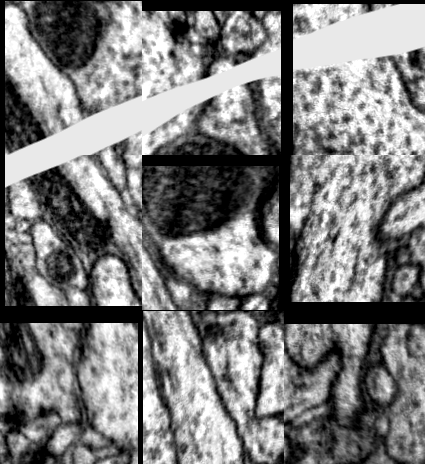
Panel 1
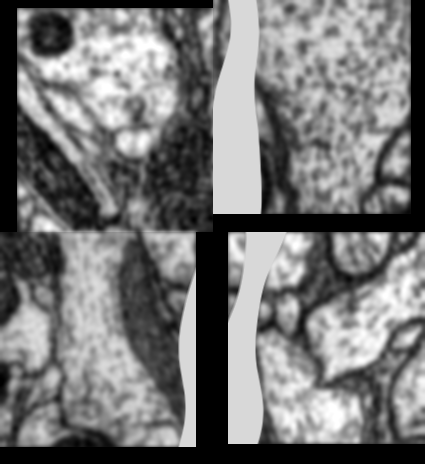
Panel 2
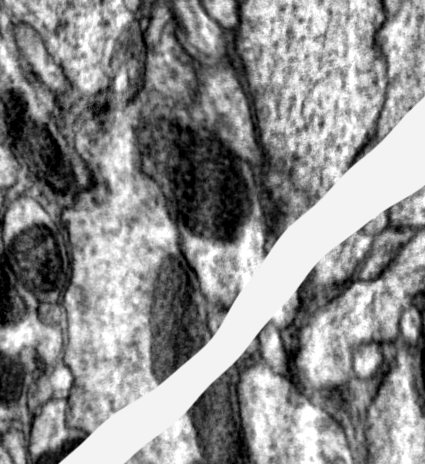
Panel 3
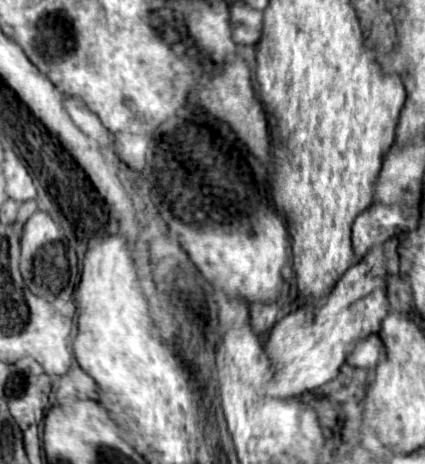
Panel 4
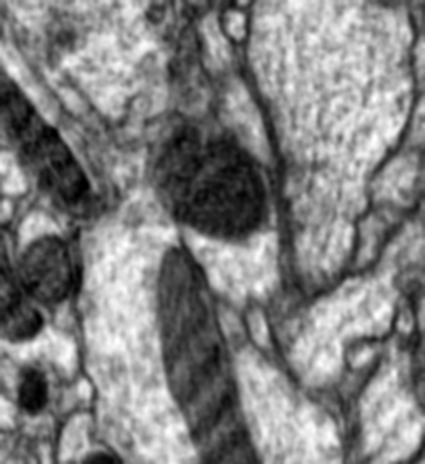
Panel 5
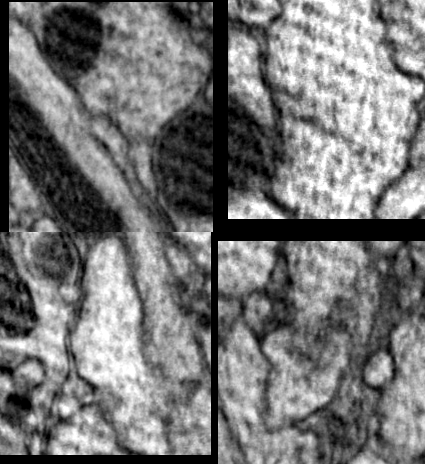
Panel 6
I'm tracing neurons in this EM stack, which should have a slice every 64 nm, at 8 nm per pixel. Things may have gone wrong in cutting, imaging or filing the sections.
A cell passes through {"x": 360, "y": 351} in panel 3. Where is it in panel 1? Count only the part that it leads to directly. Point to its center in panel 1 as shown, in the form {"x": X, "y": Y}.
{"x": 380, "y": 383}

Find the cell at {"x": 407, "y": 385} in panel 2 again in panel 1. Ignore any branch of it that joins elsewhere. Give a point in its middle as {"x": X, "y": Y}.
{"x": 411, "y": 357}

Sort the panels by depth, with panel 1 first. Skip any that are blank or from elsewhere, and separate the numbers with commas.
1, 6, 4, 2, 5, 3

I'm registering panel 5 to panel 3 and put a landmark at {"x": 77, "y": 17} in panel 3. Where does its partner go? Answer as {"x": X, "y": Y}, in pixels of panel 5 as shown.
{"x": 86, "y": 30}

